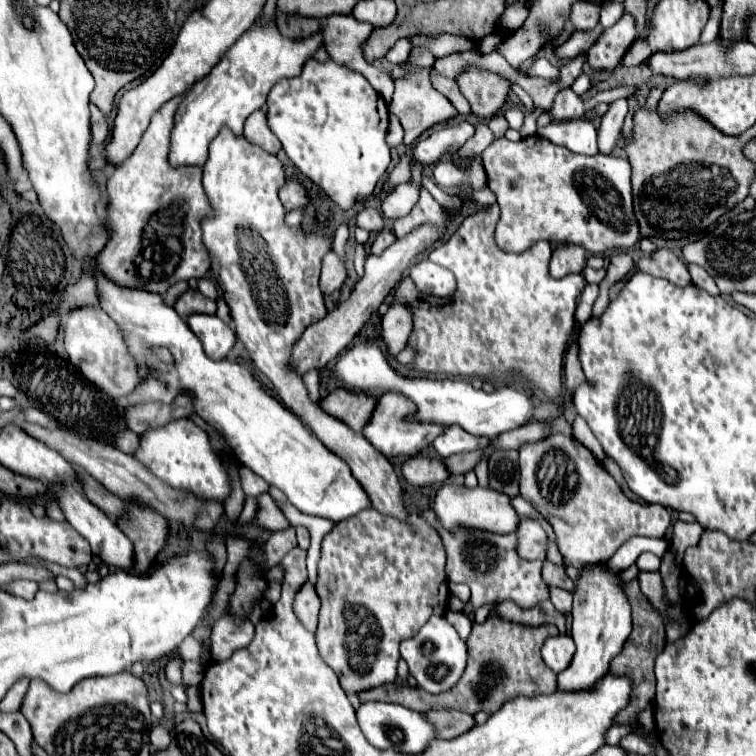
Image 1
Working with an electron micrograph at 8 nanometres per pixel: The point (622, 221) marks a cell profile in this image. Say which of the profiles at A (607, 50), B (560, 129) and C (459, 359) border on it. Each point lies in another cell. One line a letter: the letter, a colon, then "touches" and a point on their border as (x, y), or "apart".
A: apart
B: touches (565, 146)
C: touches (512, 251)

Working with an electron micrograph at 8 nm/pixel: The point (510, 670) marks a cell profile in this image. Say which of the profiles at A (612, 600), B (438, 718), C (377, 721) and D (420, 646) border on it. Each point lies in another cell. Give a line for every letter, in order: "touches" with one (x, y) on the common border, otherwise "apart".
A: touches (556, 682)
B: touches (448, 709)
C: touches (395, 703)
D: touches (458, 679)

